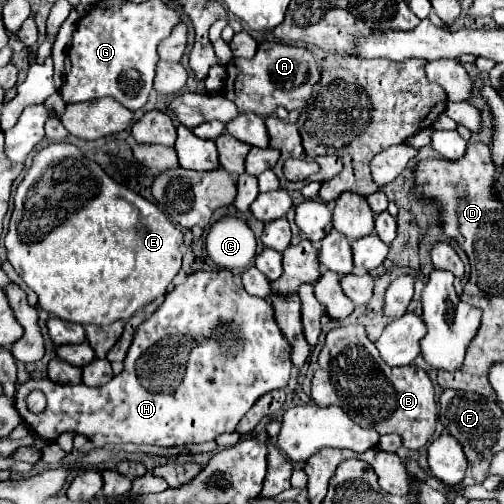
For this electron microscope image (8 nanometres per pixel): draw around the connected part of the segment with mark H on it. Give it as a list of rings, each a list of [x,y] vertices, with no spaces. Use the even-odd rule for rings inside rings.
[[[223,269],[223,271],[197,271],[197,273],[191,273],[187,277],[185,283],[177,285],[173,291],[167,293],[163,305],[137,329],[135,337],[133,337],[133,343],[127,351],[127,357],[123,361],[125,369],[115,375],[109,383],[101,385],[101,387],[87,387],[83,383],[79,385],[59,385],[59,383],[53,383],[51,379],[47,377],[31,377],[29,381],[21,383],[17,387],[17,395],[15,395],[15,409],[17,413],[21,415],[23,423],[31,429],[31,433],[39,439],[45,439],[45,441],[57,441],[59,435],[63,433],[79,433],[79,435],[85,435],[89,441],[95,443],[95,447],[103,447],[103,445],[123,445],[123,443],[137,443],[137,445],[147,445],[147,441],[151,441],[151,445],[155,447],[175,447],[175,445],[189,445],[189,443],[205,443],[205,441],[213,441],[217,435],[221,433],[233,433],[237,423],[243,419],[243,415],[253,407],[253,403],[273,391],[273,389],[283,389],[289,381],[289,375],[291,375],[291,361],[289,361],[289,343],[283,339],[283,333],[279,331],[277,323],[275,323],[275,311],[273,307],[261,299],[261,297],[253,297],[249,295],[243,287],[237,287],[235,281],[233,281],[233,275],[231,271]],[[31,389],[41,389],[45,395],[47,395],[47,407],[43,413],[39,415],[33,415],[29,413],[27,409],[27,403],[25,403],[25,397],[29,395]]]

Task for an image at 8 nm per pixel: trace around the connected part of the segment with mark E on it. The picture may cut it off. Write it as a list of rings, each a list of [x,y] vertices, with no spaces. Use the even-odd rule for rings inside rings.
[[[61,141],[61,143],[49,143],[45,145],[35,157],[33,163],[29,167],[29,171],[25,173],[25,177],[21,179],[21,183],[17,185],[17,193],[15,193],[15,209],[11,215],[11,223],[9,223],[9,233],[7,233],[7,259],[13,265],[13,269],[21,275],[21,279],[37,293],[39,297],[39,305],[41,309],[45,309],[47,313],[54,317],[59,317],[63,321],[71,321],[71,323],[93,323],[93,325],[107,325],[119,319],[129,319],[137,309],[141,309],[143,305],[155,301],[157,297],[163,297],[167,293],[169,283],[173,281],[173,277],[179,273],[181,269],[181,251],[179,247],[183,245],[183,233],[165,217],[165,213],[151,201],[147,201],[145,197],[141,197],[139,193],[135,193],[133,189],[117,183],[115,179],[111,179],[95,161],[87,159],[81,149],[71,143],[71,141]]]

